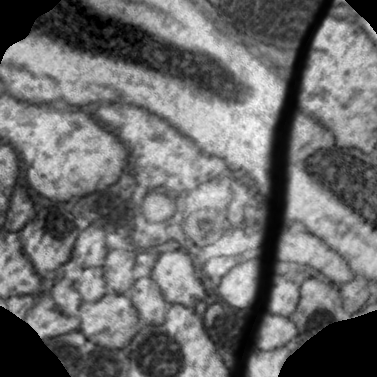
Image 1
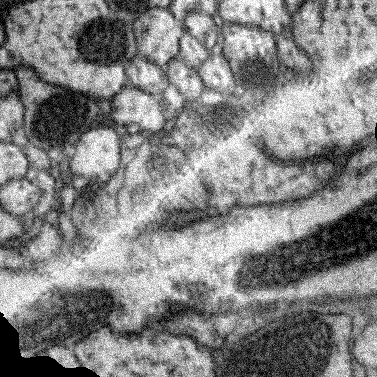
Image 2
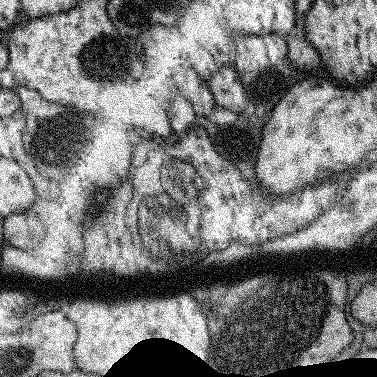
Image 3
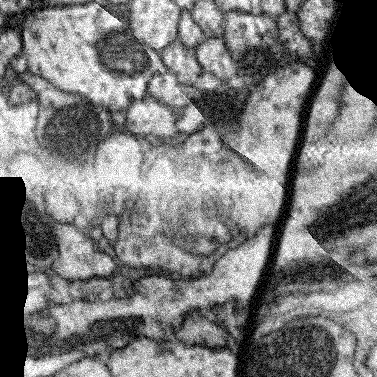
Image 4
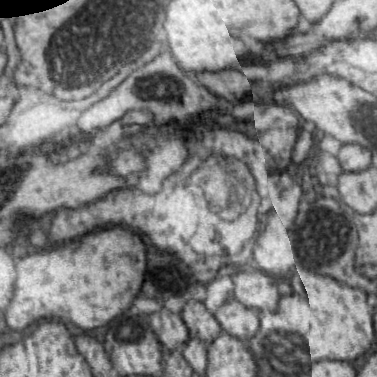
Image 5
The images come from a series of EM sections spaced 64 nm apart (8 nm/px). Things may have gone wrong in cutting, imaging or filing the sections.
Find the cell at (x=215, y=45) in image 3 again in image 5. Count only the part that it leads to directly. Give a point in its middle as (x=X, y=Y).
(x=176, y=370)

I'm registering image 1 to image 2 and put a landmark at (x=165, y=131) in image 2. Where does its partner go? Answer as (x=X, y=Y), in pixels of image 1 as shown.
(x=176, y=250)

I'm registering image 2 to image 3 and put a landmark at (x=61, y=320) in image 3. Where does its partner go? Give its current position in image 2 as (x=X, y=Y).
(x=66, y=351)

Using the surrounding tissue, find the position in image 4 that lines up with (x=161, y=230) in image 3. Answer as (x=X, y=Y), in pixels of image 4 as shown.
(x=195, y=224)

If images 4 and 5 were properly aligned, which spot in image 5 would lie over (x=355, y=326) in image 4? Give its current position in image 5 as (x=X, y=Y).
(x=27, y=90)

